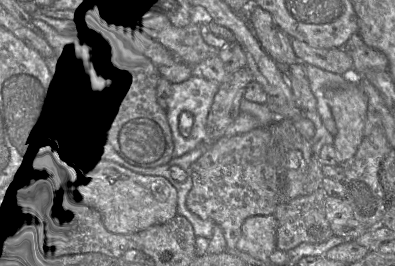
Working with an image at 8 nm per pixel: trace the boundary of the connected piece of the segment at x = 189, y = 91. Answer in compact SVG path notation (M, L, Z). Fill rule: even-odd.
M194 73L185 81L172 83L171 94L166 105L166 111L174 142L174 157L180 157L206 142L207 118L211 110L214 97L219 90L219 86L219 82L206 79L198 73ZM183 112L189 112L192 115L192 119L189 119L189 121L191 120L191 125L188 129L190 130L188 136L184 136L179 128L180 115Z

